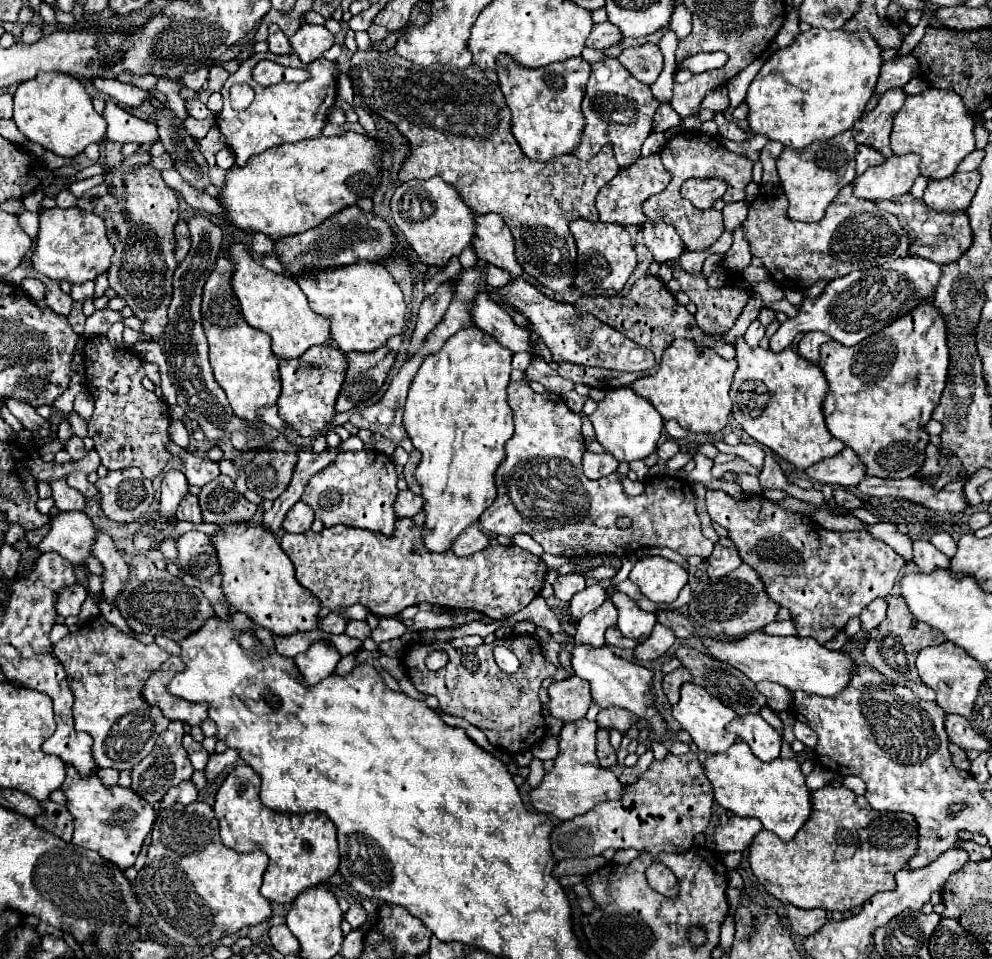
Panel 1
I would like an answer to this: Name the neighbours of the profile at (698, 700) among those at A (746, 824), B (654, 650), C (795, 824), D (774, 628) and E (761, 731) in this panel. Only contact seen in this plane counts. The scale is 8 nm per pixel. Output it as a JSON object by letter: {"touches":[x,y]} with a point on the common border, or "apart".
{"A":"apart","B":"apart","C":{"touches":[722,751]},"D":"apart","E":{"touches":[729,730]}}

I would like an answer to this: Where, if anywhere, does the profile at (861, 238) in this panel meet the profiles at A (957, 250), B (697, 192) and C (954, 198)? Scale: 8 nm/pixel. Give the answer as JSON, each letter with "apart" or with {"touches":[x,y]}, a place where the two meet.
{"A":{"touches":[898,222]},"B":"apart","C":"apart"}

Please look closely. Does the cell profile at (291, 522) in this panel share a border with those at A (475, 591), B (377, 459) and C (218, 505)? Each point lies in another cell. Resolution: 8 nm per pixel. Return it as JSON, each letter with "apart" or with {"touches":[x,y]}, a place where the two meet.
{"A":{"touches":[298,533]},"B":{"touches":[308,506]},"C":"apart"}

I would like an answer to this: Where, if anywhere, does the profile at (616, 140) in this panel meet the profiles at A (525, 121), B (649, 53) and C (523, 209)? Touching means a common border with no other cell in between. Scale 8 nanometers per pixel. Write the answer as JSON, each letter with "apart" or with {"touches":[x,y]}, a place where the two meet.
{"A":{"touches":[582,111]},"B":{"touches":[632,73]},"C":{"touches":[598,152]}}

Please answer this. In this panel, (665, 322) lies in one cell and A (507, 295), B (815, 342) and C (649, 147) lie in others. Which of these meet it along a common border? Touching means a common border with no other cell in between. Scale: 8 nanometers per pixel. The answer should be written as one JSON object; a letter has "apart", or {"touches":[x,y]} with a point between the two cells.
{"A":{"touches":[617,331]},"B":"apart","C":"apart"}

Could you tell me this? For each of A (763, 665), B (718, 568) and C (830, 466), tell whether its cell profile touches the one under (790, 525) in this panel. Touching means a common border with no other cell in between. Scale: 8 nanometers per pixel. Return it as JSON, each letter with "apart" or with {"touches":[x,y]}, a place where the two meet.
{"A":{"touches":[812,638]},"B":{"touches":[736,549]},"C":"apart"}

